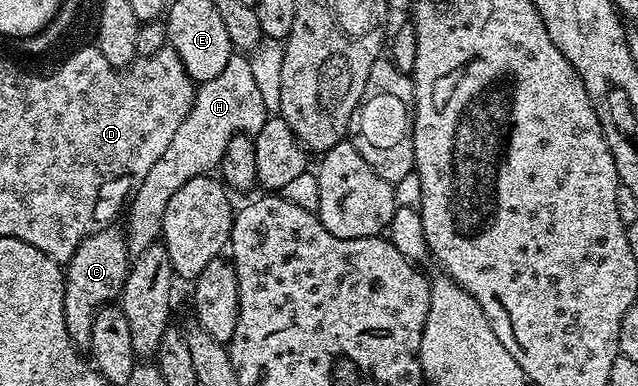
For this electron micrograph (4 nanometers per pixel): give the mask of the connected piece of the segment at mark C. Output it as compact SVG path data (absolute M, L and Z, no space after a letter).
M122 227L98 228L88 232L65 264L63 278L65 330L69 330L69 338L80 350L87 350L91 347L93 318L100 309L108 307L122 297L129 267L129 253L124 229Z

